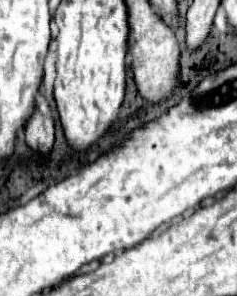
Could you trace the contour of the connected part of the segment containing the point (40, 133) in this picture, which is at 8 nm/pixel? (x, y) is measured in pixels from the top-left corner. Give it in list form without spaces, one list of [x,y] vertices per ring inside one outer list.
[[[35,111],[29,123],[25,125],[25,137],[27,137],[27,145],[33,151],[41,155],[49,155],[55,143],[53,121],[49,117],[43,117],[39,111]]]

